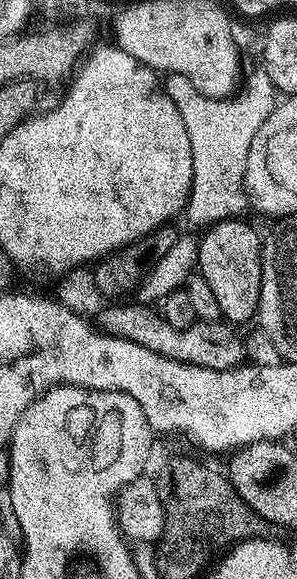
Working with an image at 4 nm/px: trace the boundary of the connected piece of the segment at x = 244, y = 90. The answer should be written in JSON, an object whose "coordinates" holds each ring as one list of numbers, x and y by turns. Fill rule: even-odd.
{"coordinates":[[255,69,248,79,246,76,245,82,238,88,237,93,225,99,205,97,197,89,193,89,193,85,185,81,185,77,174,73,166,76,165,90,181,113,181,121,189,133,189,149,193,153,193,181,191,182,191,196,187,198,187,207,191,209,199,207,199,219,203,225,220,223,223,219,242,216,244,214,242,211,246,212,249,207,247,193,243,190,243,173,249,145,257,129,261,129,269,113,273,113,273,109,277,106,277,92,269,81,269,77,261,69]]}

